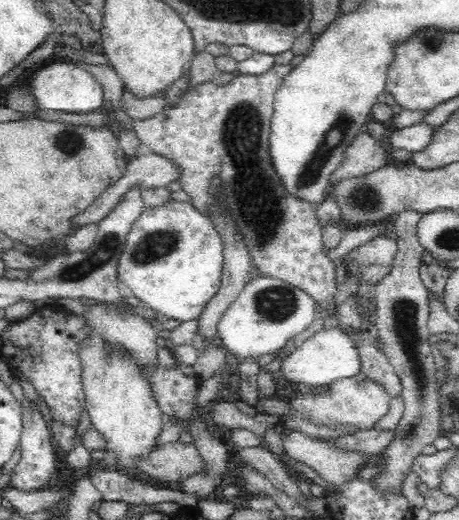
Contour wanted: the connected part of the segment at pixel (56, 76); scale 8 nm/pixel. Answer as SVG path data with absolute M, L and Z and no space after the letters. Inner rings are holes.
M72 62L42 64L31 72L27 85L38 107L53 112L90 113L104 104L102 85L86 70Z

